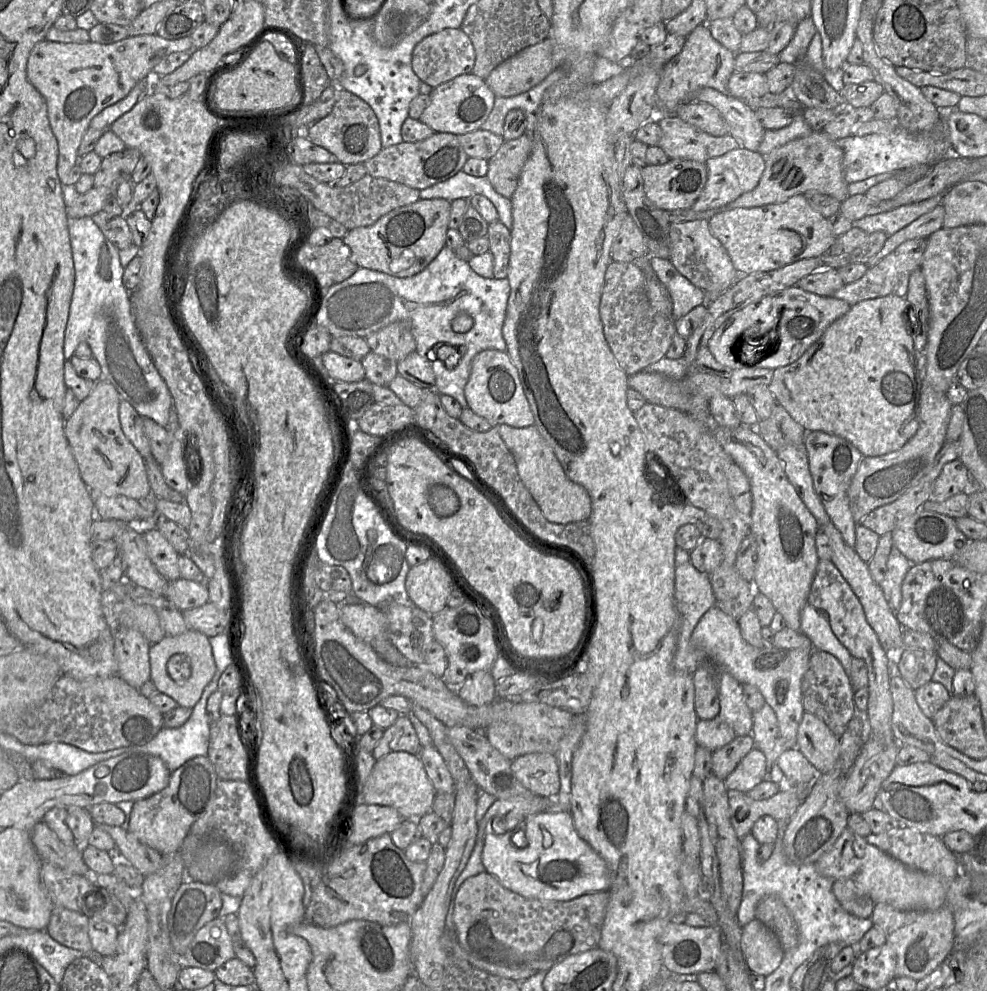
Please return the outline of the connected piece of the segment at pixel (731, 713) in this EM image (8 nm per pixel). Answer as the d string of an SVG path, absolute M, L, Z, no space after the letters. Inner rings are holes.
M719 672L718 717L724 720L735 731L737 736L750 735L753 727L753 712L743 697L743 687L728 672Z

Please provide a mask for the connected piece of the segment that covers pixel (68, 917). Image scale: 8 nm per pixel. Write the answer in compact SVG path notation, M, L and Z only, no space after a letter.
M63 907L53 909L46 932L58 943L86 954L100 965L101 954L93 950L88 934L89 918Z

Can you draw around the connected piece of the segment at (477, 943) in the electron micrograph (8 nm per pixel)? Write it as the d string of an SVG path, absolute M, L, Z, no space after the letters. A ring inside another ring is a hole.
M487 872L467 878L458 889L453 906L453 929L459 946L472 957L514 970L548 971L565 958L595 948L601 937L609 893L595 892L569 901L528 899L503 887Z

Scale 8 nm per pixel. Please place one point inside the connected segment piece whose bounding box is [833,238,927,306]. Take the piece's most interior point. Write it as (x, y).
(890, 276)

